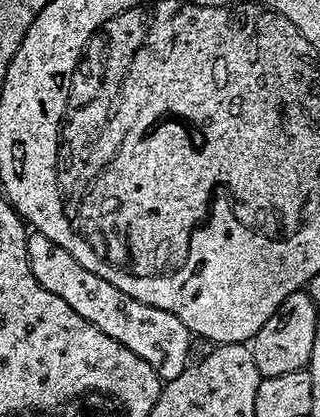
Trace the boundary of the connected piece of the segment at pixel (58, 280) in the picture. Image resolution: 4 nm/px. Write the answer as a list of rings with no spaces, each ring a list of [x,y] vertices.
[[[33,231],[29,233],[27,239],[27,259],[35,279],[51,295],[59,295],[71,311],[78,315],[83,315],[87,323],[99,327],[103,335],[111,335],[123,347],[135,351],[139,359],[147,359],[151,367],[161,376],[162,382],[175,379],[183,375],[186,365],[190,364],[189,340],[191,334],[184,325],[171,311],[163,311],[159,307],[151,307],[147,303],[139,303],[139,299],[131,299],[119,287],[107,283],[107,279],[99,279],[95,271],[87,271],[79,259],[72,257],[59,243],[51,243],[47,235]]]

